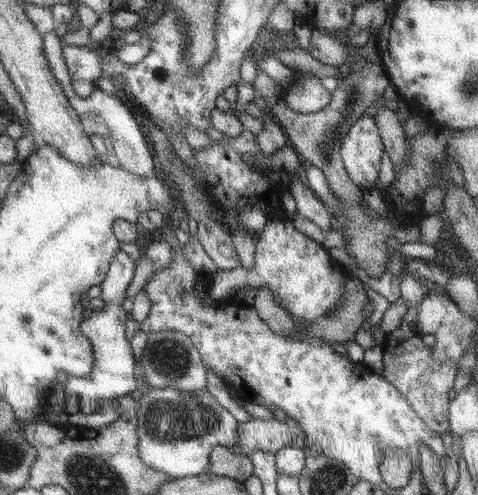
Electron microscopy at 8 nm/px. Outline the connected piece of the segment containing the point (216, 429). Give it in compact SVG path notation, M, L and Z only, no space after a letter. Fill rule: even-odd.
M150 387L139 400L137 413L140 458L148 468L166 472L174 479L208 472L210 451L216 445L239 444L239 422L206 389L186 395L172 388Z

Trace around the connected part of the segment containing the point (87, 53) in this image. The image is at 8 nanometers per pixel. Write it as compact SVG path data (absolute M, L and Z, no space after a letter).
M62 42L62 55L68 67L68 74L74 79L96 82L102 76L102 57L98 50Z

